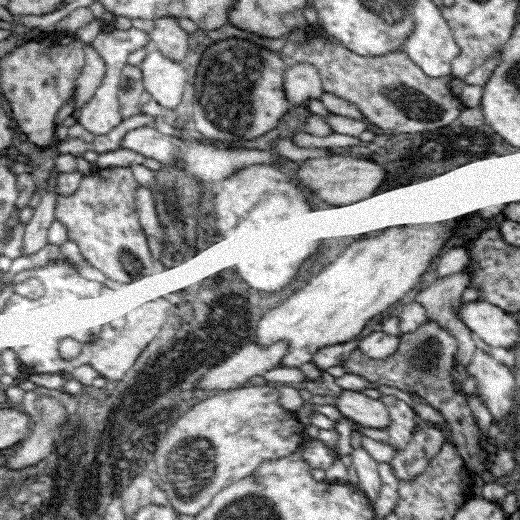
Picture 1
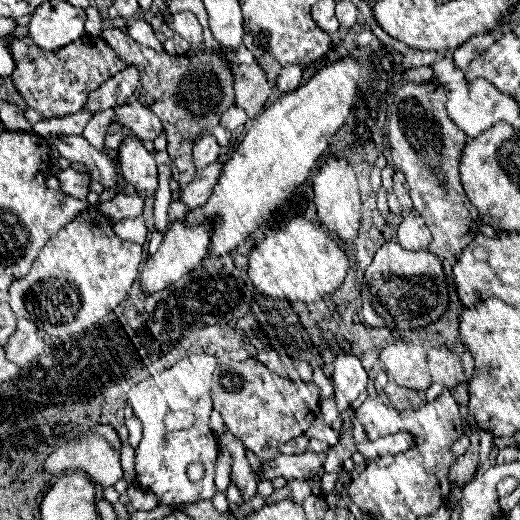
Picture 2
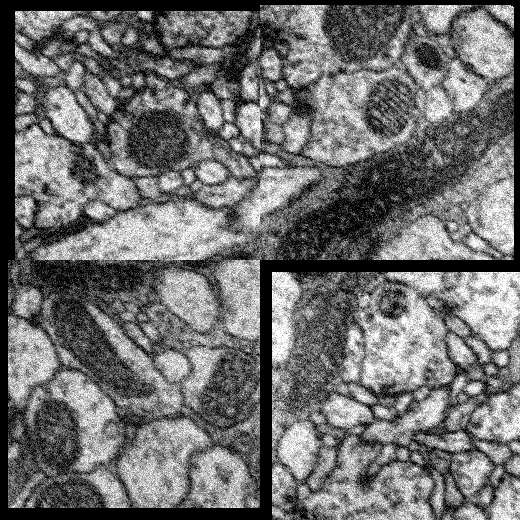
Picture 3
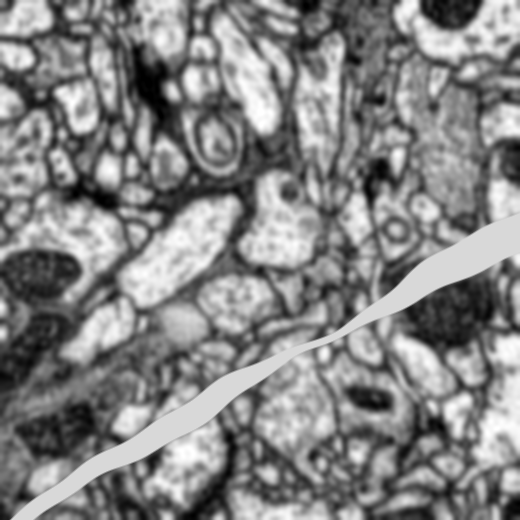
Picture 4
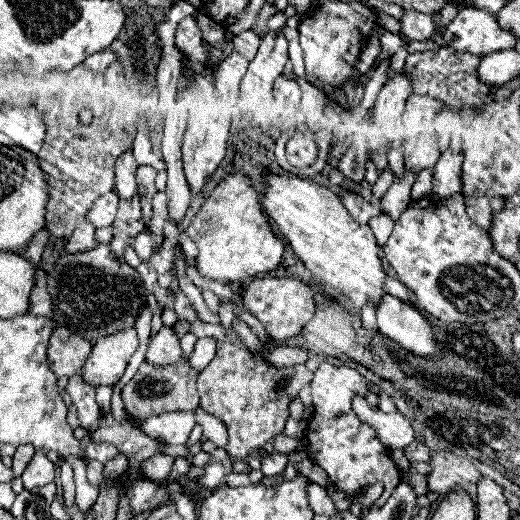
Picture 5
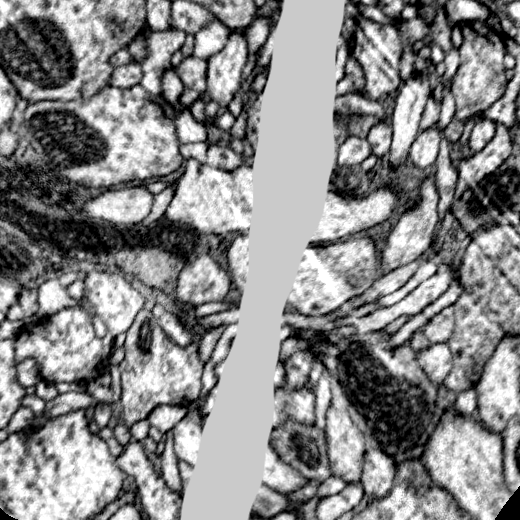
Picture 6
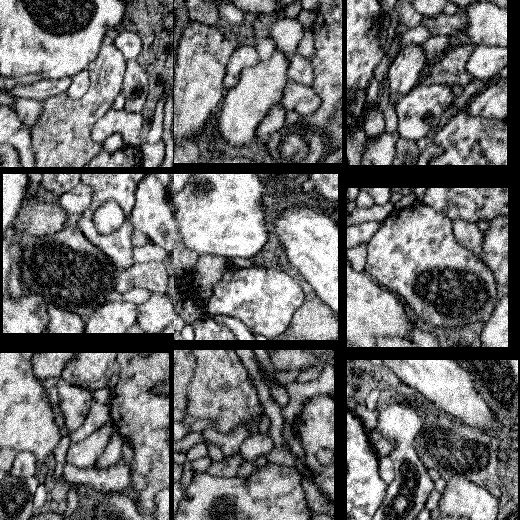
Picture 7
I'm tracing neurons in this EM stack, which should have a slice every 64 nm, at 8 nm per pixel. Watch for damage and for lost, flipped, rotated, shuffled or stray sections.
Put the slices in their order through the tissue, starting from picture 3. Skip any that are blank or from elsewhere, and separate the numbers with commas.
3, 2, 1, 6, 5, 4, 7

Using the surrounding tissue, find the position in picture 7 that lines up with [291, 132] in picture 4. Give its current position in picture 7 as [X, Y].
[214, 125]

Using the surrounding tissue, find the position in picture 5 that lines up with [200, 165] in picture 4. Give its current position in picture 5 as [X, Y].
[321, 170]

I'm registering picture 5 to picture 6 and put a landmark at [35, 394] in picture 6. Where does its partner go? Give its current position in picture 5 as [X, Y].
[343, 507]

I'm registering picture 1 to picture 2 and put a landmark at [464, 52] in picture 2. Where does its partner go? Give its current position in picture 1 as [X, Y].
[488, 72]

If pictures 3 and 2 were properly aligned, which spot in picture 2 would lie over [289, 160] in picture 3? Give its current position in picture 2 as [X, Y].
[150, 241]

